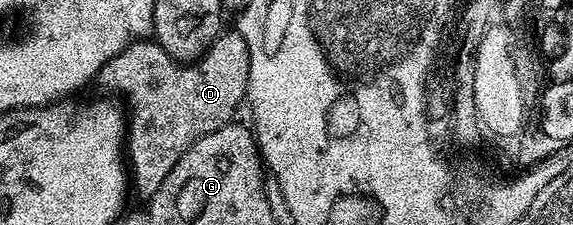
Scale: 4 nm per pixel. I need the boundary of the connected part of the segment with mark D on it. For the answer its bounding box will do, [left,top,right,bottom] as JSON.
[96,31,249,199]

